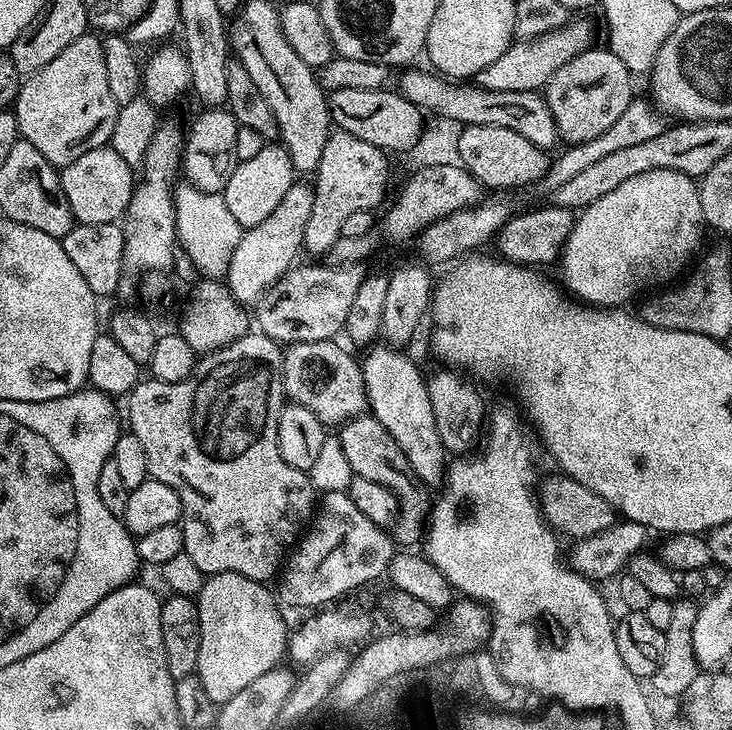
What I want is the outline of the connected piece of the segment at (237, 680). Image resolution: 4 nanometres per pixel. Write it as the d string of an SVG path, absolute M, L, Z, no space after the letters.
M213 572L205 579L199 596L195 597L200 623L200 641L198 642L198 662L195 676L202 682L206 694L213 704L219 706L230 702L234 694L240 693L254 678L266 674L266 670L277 667L285 658L289 647L290 628L284 625L284 616L277 597L267 592L265 585L258 580L251 580L242 574L233 572Z

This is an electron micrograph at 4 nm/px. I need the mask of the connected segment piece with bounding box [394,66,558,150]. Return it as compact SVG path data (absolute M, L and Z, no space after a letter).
M408 66L403 69L400 81L394 84L395 91L402 98L414 102L421 113L433 112L441 116L444 122L453 120L460 126L506 126L506 130L514 130L522 134L522 138L530 138L534 146L550 150L558 137L552 115L545 97L539 91L519 92L518 90L492 90L481 88L475 82L457 82L447 76L441 76L427 67Z

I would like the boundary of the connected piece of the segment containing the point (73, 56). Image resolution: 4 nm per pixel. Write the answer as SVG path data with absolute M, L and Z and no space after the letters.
M96 34L74 38L74 42L70 42L70 46L62 50L62 54L55 56L51 62L46 62L42 70L31 73L21 83L14 111L22 139L30 142L30 146L34 146L34 150L38 150L38 154L42 154L42 158L56 165L57 169L65 168L70 162L74 162L74 158L82 158L86 150L105 147L114 134L114 122L120 110L114 102L114 94L110 94L110 86L106 79L103 39Z

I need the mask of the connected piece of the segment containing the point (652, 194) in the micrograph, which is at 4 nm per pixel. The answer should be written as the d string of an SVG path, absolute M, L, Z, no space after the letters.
M654 168L646 170L644 174L634 174L634 178L626 178L622 186L610 190L610 194L602 194L598 202L583 209L575 217L572 232L568 235L562 253L564 276L569 284L567 287L573 297L592 306L627 305L627 300L639 288L644 288L647 284L663 285L668 282L663 280L676 275L679 277L689 267L688 259L695 254L703 232L706 232L706 225L700 189L693 177L666 168Z

